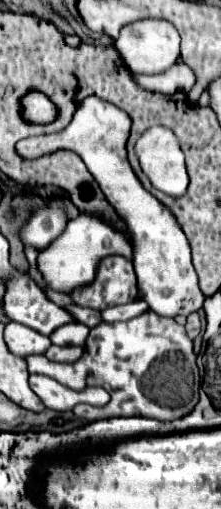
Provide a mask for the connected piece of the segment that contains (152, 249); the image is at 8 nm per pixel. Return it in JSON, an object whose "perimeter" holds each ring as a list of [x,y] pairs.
{"perimeter":[[[89,95],[79,103],[71,123],[61,133],[23,139],[21,143],[17,143],[17,151],[23,157],[41,157],[57,149],[75,151],[87,165],[87,171],[101,187],[117,217],[127,225],[141,299],[145,299],[149,303],[149,309],[157,311],[157,315],[189,315],[193,311],[199,311],[205,301],[191,263],[191,249],[173,213],[149,191],[145,191],[137,175],[133,173],[125,151],[129,129],[131,117],[125,111],[121,111],[113,103]]]}

